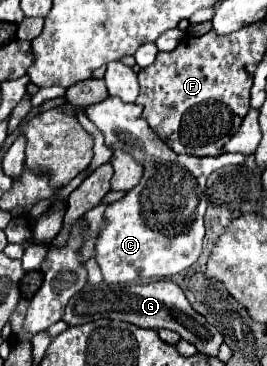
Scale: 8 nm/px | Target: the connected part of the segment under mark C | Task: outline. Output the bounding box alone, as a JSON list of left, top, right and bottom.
[85,96,247,284]

